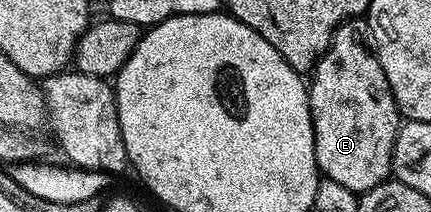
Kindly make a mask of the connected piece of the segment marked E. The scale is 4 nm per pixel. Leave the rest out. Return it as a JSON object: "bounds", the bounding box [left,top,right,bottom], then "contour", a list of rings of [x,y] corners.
{"bounds":[308,17,400,196],"contour":[[[365,17],[347,18],[336,28],[324,56],[309,75],[308,93],[319,171],[357,196],[387,181],[392,174],[392,148],[396,144],[400,115],[388,76],[384,68],[380,68],[377,54],[368,45],[368,22]]]}

